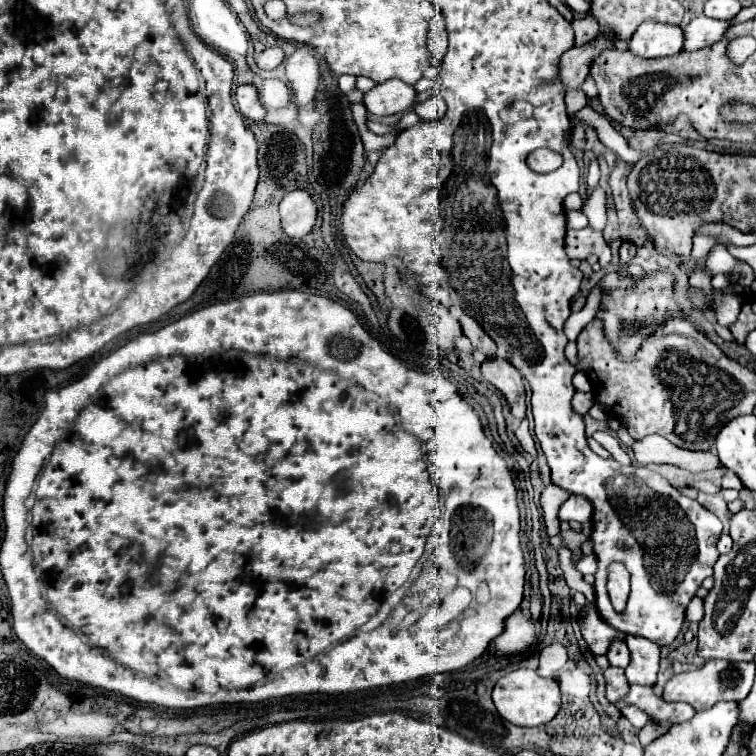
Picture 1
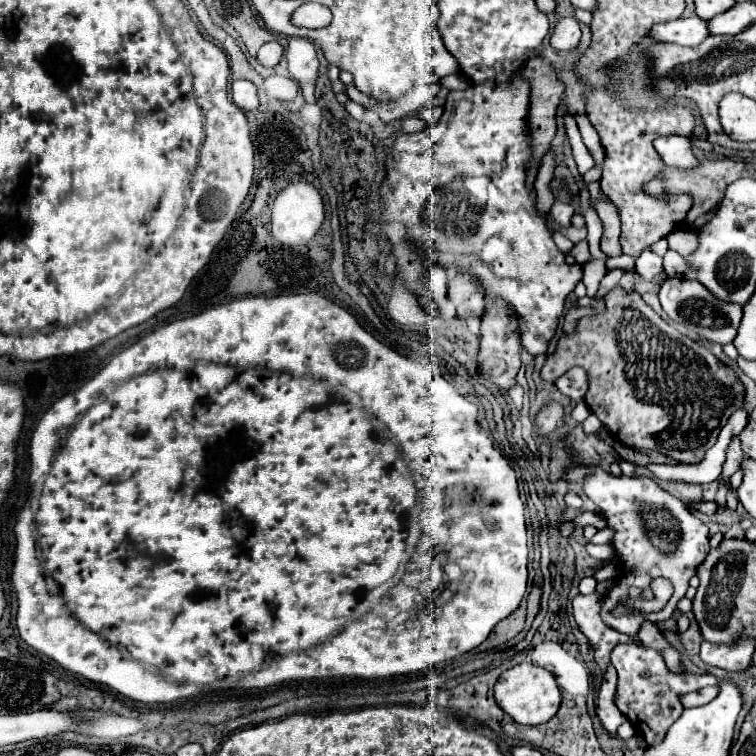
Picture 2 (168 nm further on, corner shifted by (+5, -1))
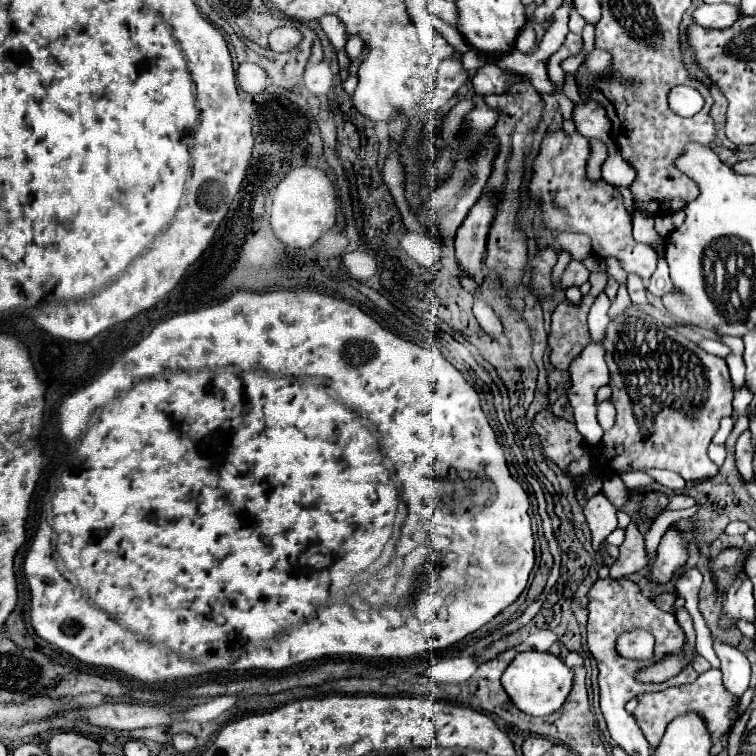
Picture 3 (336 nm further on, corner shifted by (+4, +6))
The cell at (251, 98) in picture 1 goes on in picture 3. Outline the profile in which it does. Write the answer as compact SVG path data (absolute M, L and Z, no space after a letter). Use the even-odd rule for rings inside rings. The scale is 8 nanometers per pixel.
M244 62L236 70L236 84L250 94L260 94L266 88L266 72L258 64Z

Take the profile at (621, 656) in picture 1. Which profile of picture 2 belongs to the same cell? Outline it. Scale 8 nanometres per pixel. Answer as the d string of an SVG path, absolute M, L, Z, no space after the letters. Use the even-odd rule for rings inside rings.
M617 645L611 653L611 663L615 665L619 673L617 681L617 691L615 691L615 705L619 711L631 721L635 731L645 737L649 745L659 743L665 737L665 731L679 719L683 713L683 705L679 701L681 693L697 691L707 685L717 685L717 677L703 673L703 675L693 675L693 673L673 673L667 669L663 657L659 651L649 649L645 645L639 645L637 651L627 645Z

